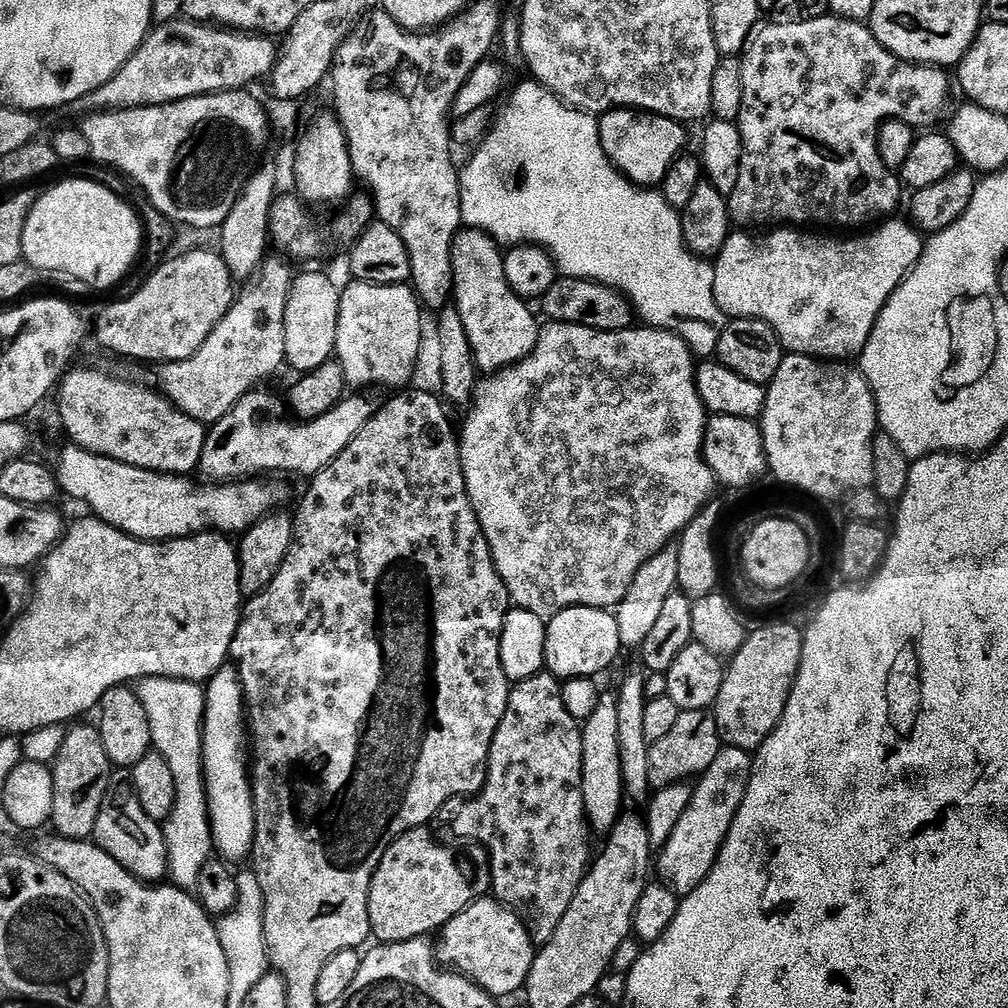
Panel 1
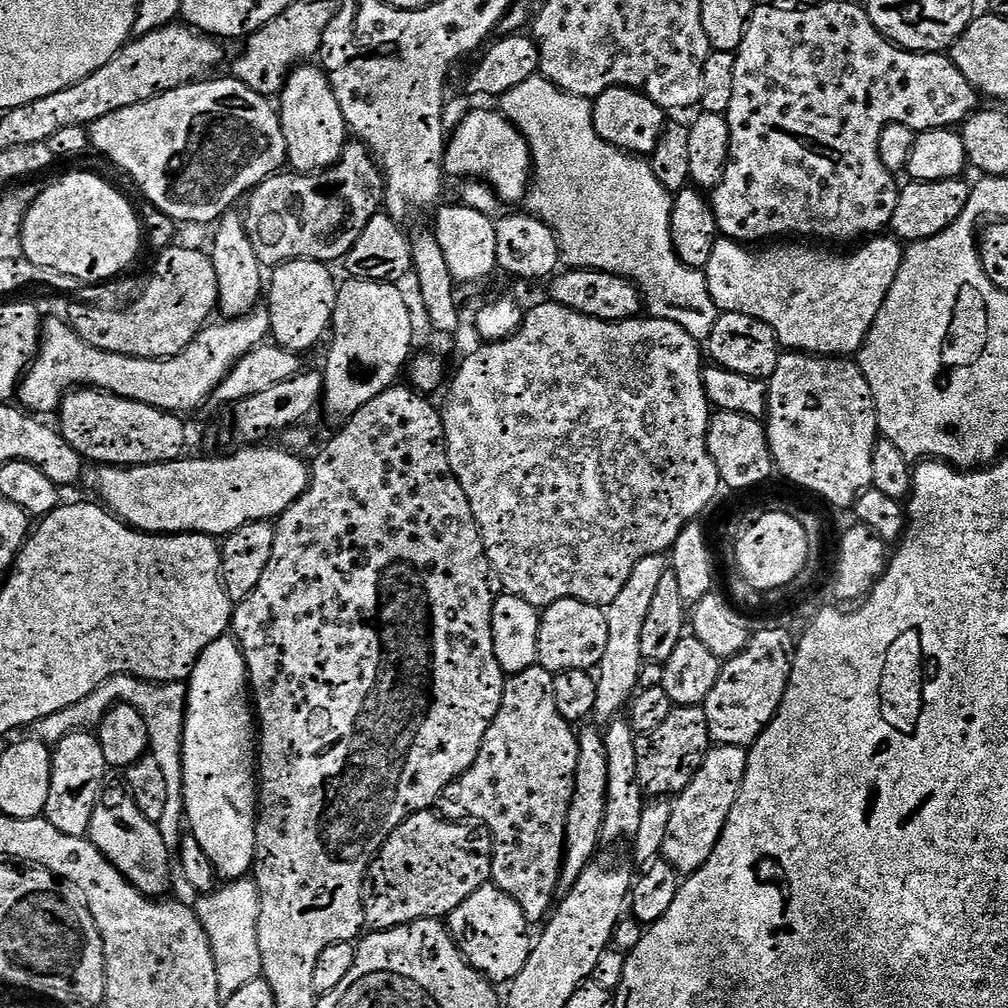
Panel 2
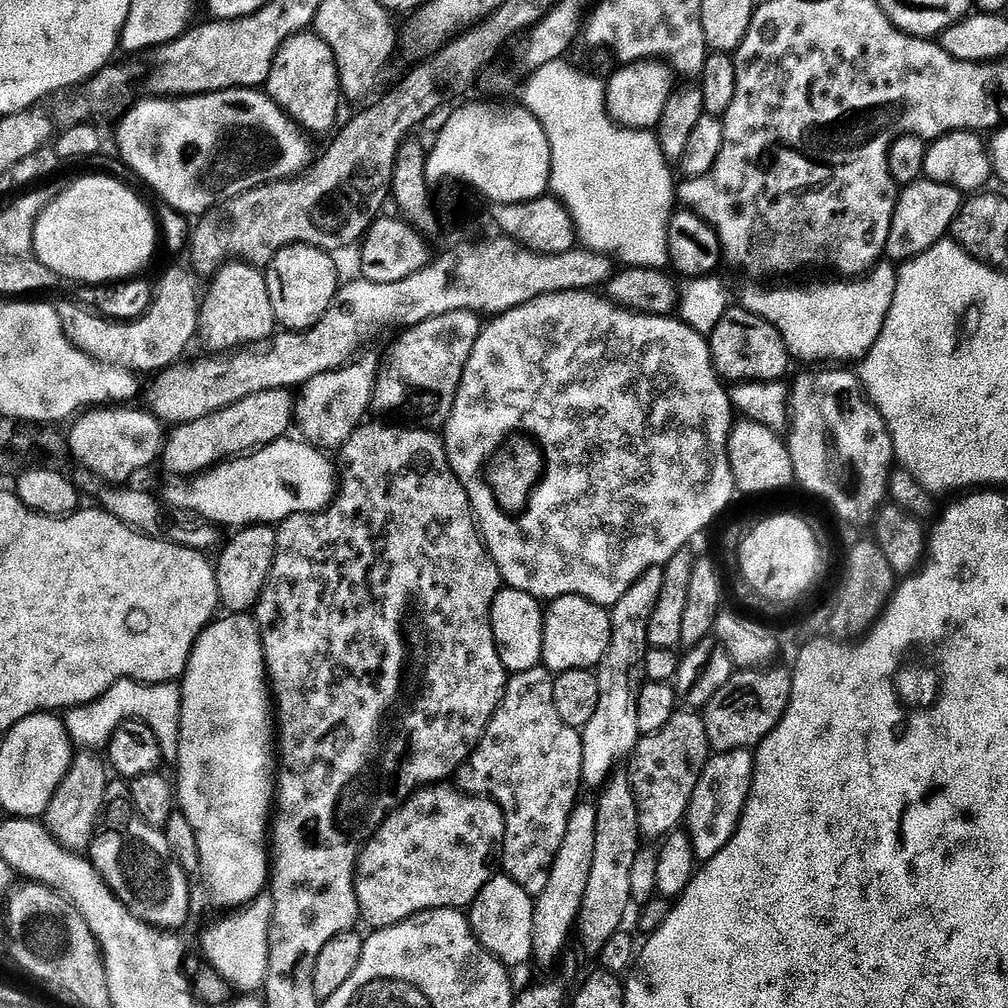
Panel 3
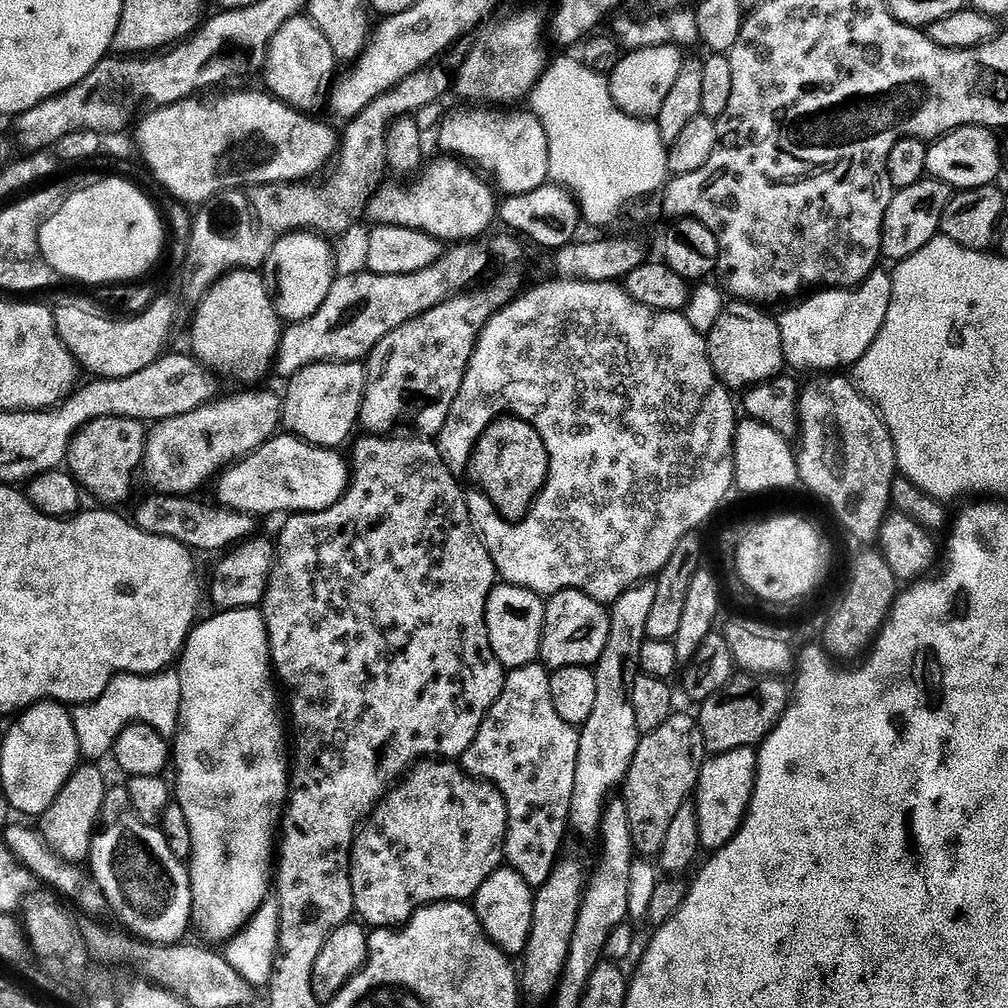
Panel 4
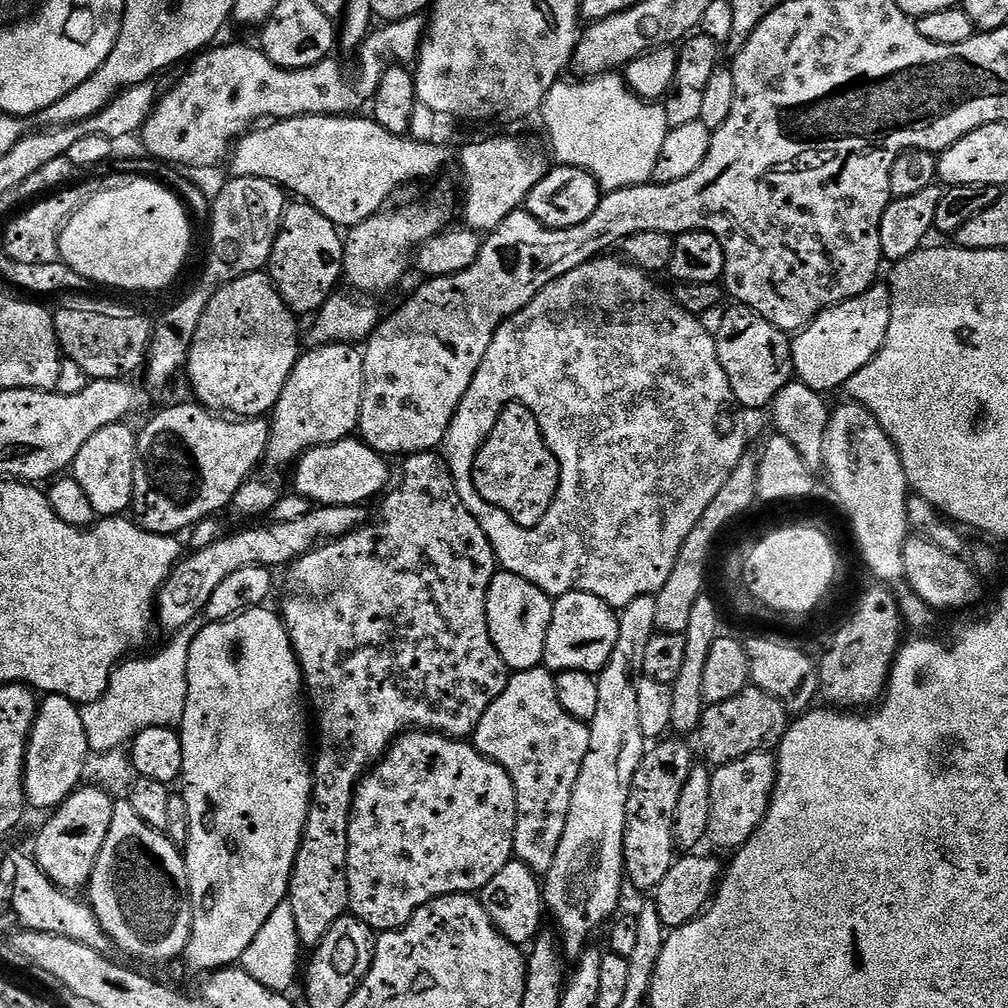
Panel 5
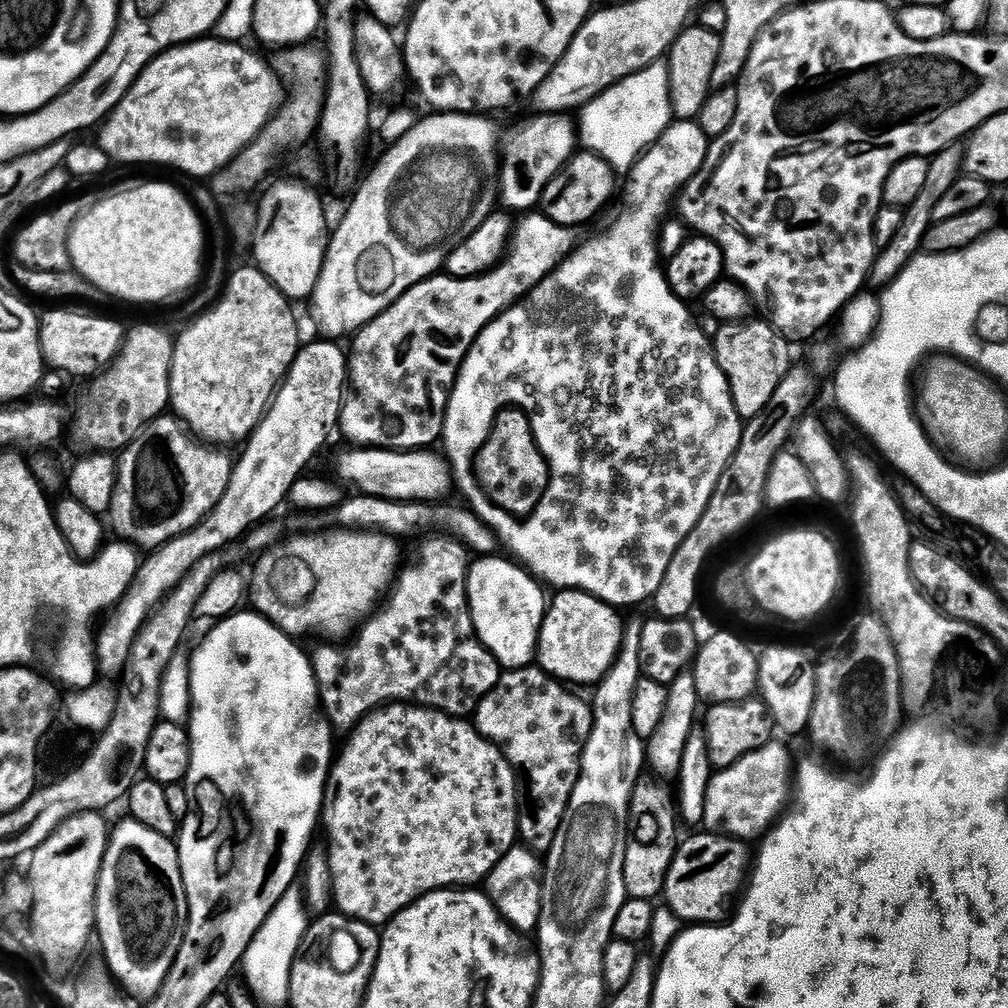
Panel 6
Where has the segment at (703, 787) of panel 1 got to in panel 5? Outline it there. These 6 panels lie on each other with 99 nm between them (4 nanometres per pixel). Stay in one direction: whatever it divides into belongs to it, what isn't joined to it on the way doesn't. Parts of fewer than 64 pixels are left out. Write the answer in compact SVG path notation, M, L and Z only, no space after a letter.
M757 750L732 764L719 765L713 772L716 773L710 776L708 786L710 810L707 835L710 840L712 836L714 843L736 850L752 839L764 821L768 801L774 791L774 760L764 750Z

